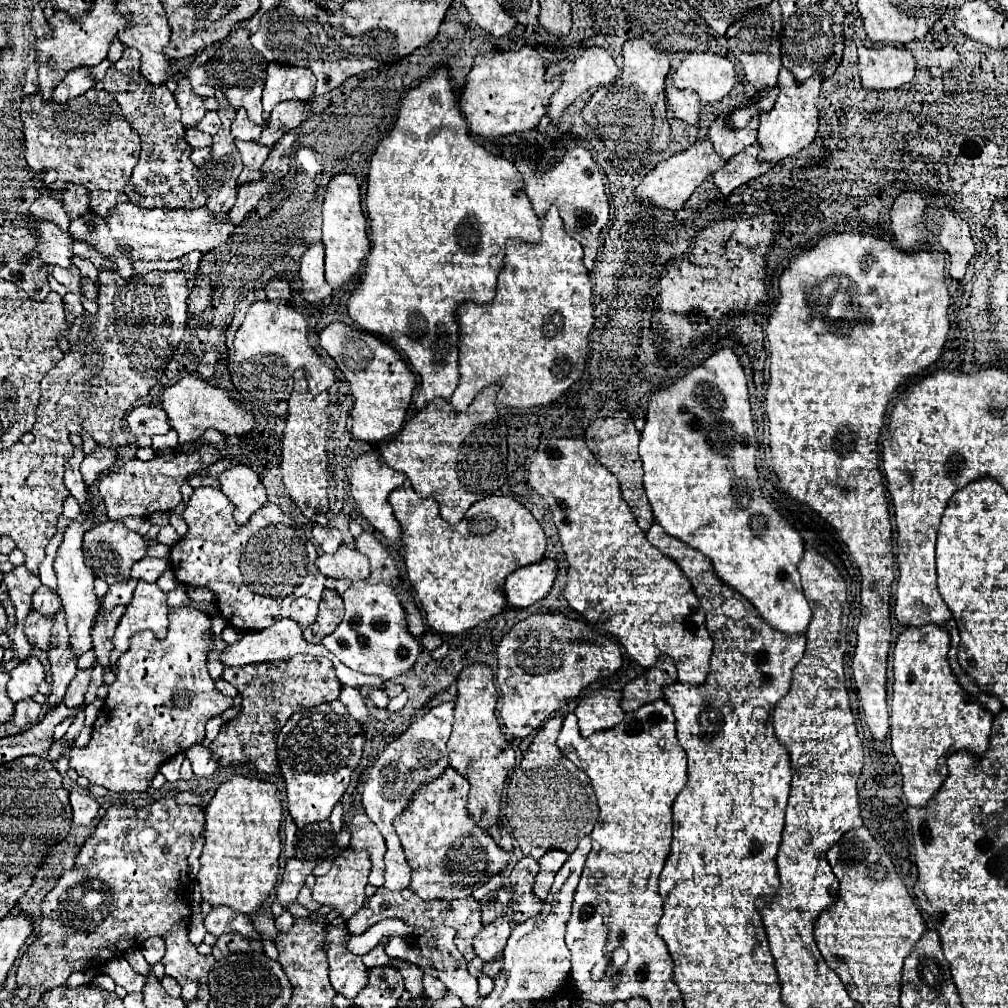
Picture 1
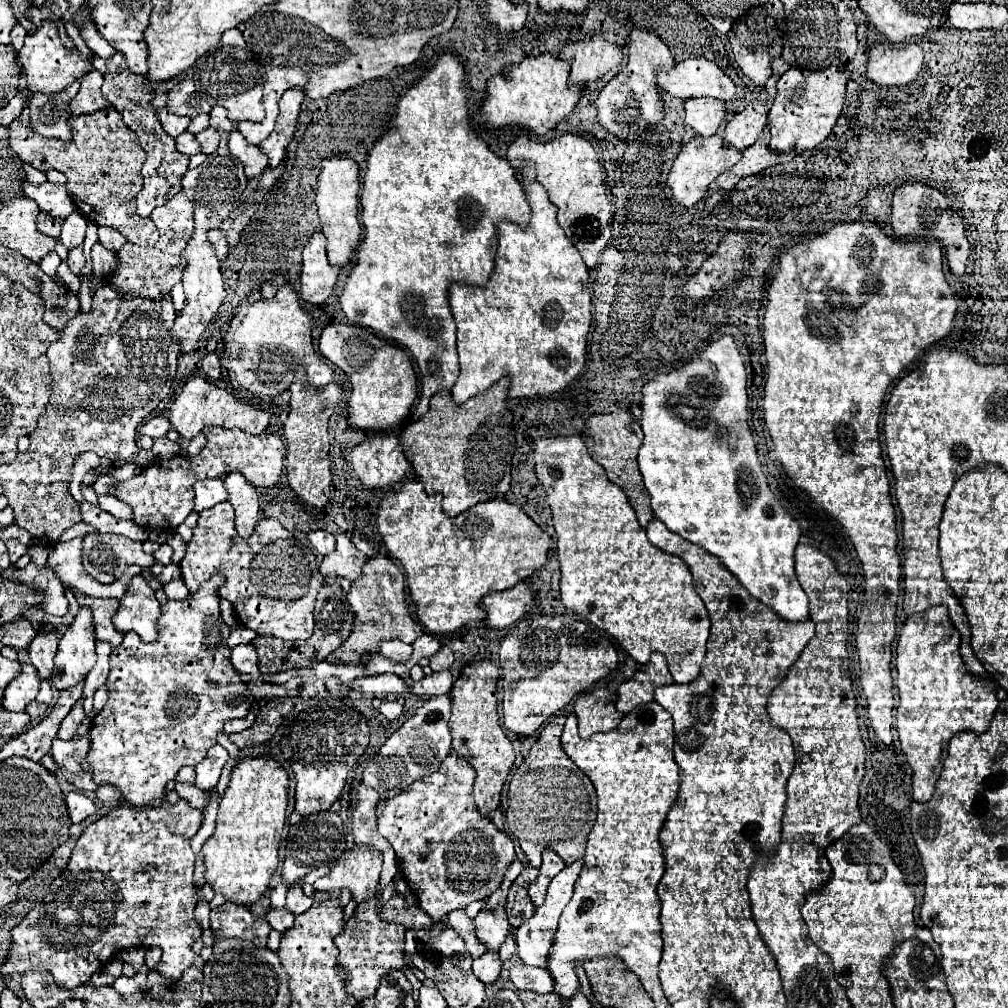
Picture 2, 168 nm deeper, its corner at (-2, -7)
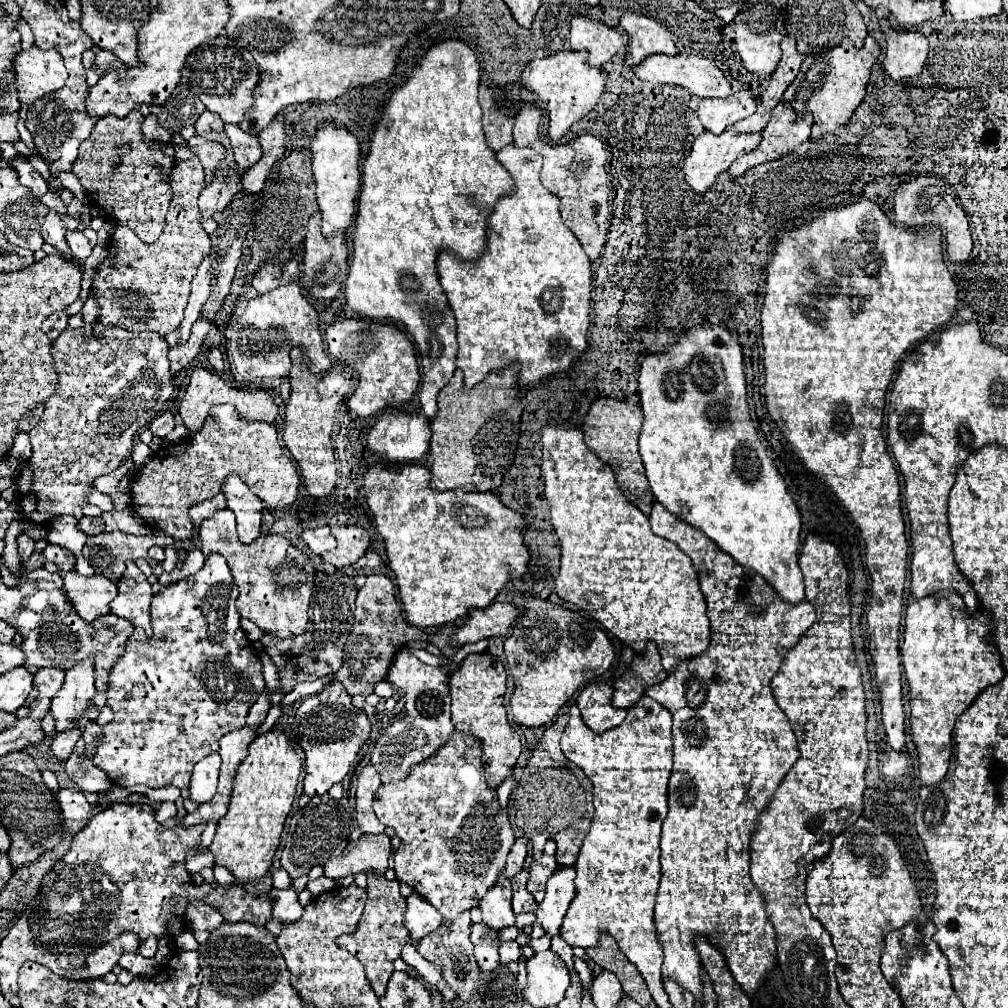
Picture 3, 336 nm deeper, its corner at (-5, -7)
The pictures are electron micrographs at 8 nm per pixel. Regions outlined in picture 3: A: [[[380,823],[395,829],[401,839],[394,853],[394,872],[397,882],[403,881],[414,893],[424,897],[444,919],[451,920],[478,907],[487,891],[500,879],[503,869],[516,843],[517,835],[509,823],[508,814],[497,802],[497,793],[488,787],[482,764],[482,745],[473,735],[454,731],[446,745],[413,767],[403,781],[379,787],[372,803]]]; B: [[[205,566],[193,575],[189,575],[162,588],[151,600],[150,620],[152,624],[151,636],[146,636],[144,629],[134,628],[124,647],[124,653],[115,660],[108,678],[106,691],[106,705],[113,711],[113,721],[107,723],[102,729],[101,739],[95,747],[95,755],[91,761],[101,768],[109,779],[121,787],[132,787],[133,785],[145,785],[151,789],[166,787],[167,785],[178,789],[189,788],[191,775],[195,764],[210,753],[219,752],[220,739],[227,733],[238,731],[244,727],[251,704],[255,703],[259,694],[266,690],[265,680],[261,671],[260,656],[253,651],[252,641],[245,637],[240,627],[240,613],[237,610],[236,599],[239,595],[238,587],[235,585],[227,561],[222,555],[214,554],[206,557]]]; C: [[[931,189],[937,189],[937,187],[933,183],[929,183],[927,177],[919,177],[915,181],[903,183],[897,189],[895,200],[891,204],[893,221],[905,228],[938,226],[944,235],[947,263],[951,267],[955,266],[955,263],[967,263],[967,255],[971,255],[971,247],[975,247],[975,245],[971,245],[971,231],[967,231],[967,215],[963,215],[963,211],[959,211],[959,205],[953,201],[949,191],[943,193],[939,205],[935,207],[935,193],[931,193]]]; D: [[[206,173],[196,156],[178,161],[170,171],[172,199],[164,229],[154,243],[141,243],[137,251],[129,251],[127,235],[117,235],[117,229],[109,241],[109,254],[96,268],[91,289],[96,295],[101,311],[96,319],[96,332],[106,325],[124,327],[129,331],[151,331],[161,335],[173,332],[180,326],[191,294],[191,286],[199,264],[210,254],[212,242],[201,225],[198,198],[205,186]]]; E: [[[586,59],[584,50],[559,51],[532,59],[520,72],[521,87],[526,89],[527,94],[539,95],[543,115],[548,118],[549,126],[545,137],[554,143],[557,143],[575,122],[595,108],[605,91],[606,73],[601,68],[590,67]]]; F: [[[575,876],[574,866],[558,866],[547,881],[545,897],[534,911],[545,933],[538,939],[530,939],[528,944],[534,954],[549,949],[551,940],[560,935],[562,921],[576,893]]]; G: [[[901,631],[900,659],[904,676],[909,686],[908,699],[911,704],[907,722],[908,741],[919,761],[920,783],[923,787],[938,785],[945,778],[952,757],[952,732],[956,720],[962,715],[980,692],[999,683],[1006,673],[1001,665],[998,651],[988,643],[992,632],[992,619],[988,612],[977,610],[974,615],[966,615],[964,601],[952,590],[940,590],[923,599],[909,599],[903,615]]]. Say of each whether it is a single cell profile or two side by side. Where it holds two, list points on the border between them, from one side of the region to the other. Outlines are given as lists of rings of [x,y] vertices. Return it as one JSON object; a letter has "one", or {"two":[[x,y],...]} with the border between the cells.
{"A":"one","B":"one","C":"one","D":"one","E":"one","F":"one","G":"one"}

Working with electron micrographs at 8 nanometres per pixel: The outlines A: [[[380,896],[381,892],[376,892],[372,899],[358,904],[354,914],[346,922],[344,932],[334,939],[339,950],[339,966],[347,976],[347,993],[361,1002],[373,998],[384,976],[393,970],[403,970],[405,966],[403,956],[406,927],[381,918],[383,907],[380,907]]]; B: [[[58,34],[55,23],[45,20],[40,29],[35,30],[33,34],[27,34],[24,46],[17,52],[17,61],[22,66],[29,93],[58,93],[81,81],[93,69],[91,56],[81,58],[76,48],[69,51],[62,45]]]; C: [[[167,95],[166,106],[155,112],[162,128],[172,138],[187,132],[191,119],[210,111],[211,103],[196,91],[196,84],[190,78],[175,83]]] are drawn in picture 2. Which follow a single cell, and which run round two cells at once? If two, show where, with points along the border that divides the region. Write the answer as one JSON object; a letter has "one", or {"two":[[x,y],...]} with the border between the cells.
{"A":"one","B":"one","C":{"two":[[165,107],[176,115],[187,116],[190,119]]}}

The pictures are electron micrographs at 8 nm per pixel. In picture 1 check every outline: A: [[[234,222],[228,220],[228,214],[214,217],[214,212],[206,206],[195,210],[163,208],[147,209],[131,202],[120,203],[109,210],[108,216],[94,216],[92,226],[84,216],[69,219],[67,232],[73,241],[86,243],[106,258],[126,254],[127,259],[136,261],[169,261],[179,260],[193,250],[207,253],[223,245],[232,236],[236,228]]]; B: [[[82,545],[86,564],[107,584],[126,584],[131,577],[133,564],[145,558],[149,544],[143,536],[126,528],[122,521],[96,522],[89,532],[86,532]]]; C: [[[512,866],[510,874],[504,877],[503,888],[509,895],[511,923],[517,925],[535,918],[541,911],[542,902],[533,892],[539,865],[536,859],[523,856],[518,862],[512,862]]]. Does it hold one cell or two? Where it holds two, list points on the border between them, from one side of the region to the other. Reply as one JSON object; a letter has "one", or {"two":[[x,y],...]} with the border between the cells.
{"A":"one","B":"one","C":"one"}

